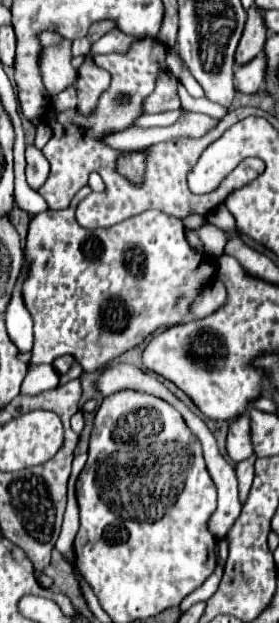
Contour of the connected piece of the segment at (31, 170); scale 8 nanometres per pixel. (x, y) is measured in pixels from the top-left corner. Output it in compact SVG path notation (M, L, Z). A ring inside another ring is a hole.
M34 144L32 146L26 146L26 176L28 176L28 184L38 190L44 180L48 178L48 172L50 172L50 166L48 166L48 160L46 156L42 154L42 150L38 150Z

